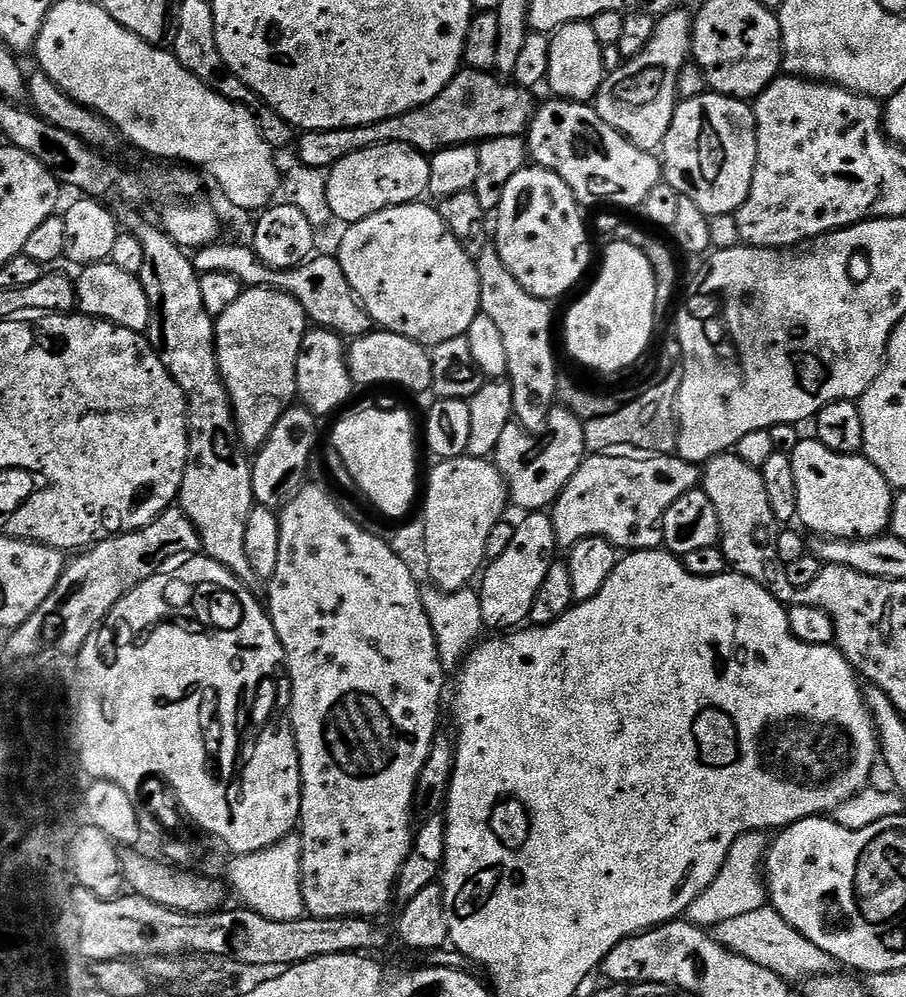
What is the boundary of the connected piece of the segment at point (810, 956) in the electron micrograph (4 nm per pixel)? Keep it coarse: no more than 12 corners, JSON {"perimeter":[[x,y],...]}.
{"perimeter":[[765,906],[726,918],[716,943],[786,981],[833,971],[810,938]]}

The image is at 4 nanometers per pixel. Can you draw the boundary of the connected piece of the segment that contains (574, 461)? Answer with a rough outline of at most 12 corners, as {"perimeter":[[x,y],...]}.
{"perimeter":[[508,424],[494,453],[511,503],[551,509],[585,458],[584,424]]}

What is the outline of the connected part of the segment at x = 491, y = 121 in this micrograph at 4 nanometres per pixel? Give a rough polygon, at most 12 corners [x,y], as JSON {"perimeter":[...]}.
{"perimeter":[[465,67],[414,110],[301,131],[299,163],[330,170],[375,144],[420,152],[524,136],[533,93]]}

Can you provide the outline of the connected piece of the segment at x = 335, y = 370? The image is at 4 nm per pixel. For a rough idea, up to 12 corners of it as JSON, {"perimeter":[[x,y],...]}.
{"perimeter":[[305,332],[296,391],[320,418],[351,398],[346,340]]}

